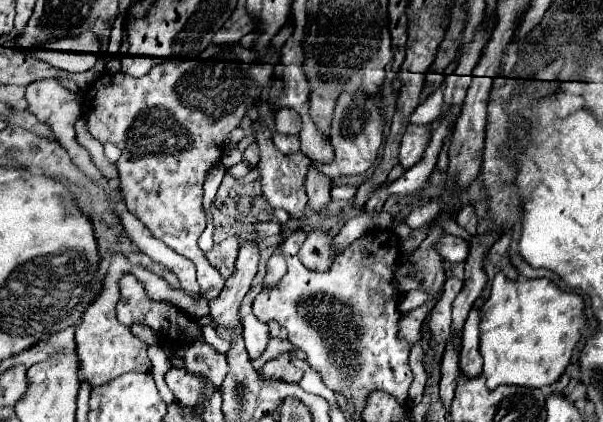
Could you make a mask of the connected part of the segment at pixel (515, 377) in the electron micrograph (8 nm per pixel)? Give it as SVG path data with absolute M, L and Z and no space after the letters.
M497 272L479 326L487 388L493 390L499 384L541 388L557 382L571 362L583 328L587 328L587 318L583 300L577 294L559 290L547 278L511 282L503 272Z

